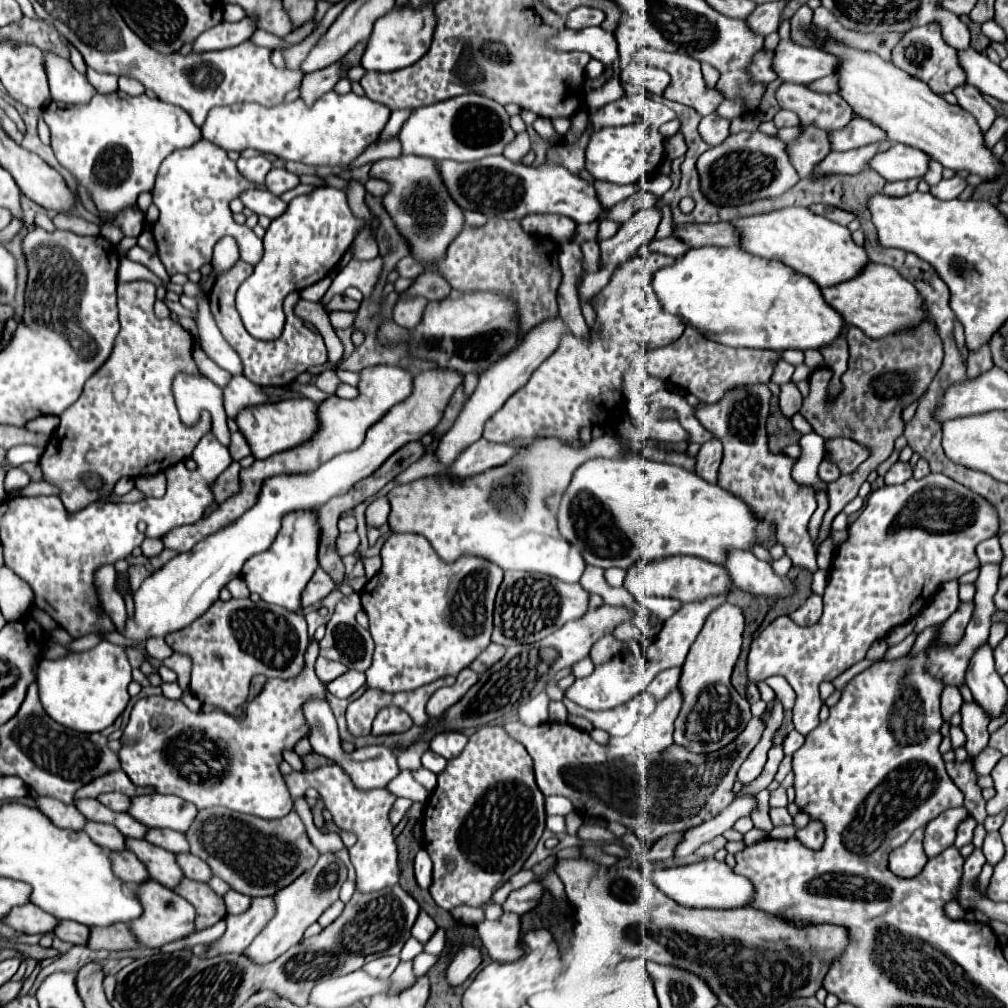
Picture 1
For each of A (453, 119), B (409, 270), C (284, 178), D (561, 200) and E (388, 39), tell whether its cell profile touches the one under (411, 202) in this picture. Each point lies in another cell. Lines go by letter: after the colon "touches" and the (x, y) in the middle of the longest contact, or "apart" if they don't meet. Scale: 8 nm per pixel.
A: touches (420, 156)
B: touches (417, 259)
C: apart
D: touches (446, 189)
E: apart

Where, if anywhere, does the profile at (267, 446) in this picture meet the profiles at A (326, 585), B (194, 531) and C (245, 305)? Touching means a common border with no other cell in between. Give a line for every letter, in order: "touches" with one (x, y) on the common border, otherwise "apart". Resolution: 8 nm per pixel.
A: apart
B: touches (299, 446)
C: apart

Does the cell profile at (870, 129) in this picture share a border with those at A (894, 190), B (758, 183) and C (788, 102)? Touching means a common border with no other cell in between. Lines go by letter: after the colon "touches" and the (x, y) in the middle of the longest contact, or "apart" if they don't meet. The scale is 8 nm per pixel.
A: apart
B: apart
C: touches (842, 126)

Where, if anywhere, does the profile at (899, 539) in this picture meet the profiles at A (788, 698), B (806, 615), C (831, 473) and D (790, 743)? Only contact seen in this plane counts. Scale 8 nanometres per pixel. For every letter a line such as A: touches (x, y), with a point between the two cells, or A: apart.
A: touches (788, 683)
B: touches (810, 624)
C: apart
D: touches (800, 732)

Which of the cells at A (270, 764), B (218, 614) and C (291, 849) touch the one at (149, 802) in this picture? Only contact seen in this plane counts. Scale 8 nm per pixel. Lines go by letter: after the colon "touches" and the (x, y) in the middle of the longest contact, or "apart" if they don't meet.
A: touches (178, 796)
B: apart
C: touches (192, 822)

